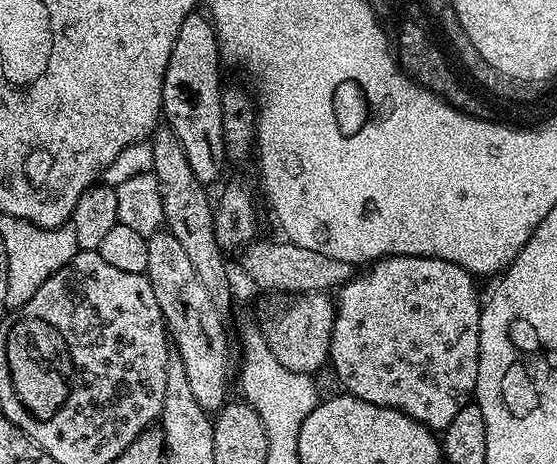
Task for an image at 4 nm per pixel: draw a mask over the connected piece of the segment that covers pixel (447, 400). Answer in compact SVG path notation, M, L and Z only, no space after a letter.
M395 256L394 258L378 258L368 267L366 274L358 273L349 282L336 291L335 313L333 315L333 331L329 345L328 365L333 366L337 378L341 381L340 389L354 398L386 406L392 410L411 416L416 422L422 422L434 432L443 432L451 420L459 413L459 408L470 405L477 388L479 372L479 320L483 298L477 295L478 279L464 270L459 264L451 264L438 258L420 258L419 256Z

